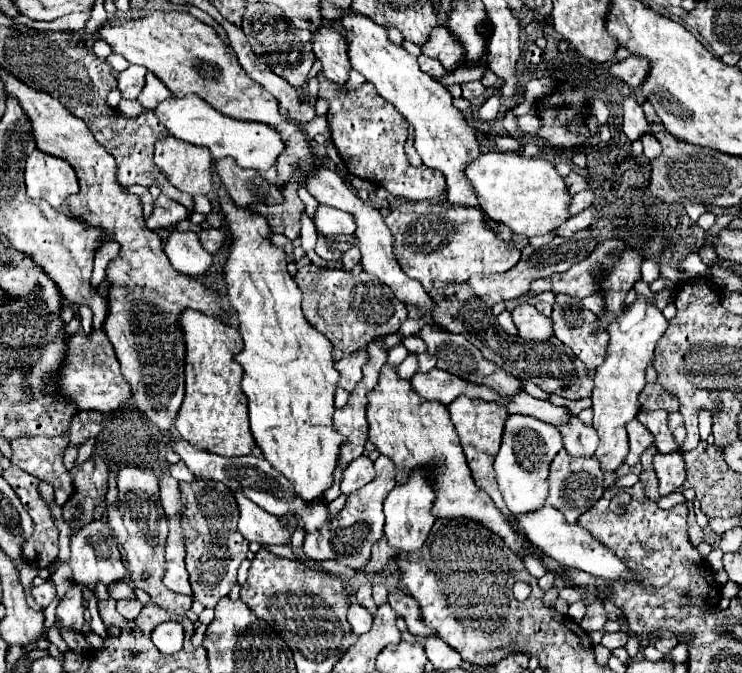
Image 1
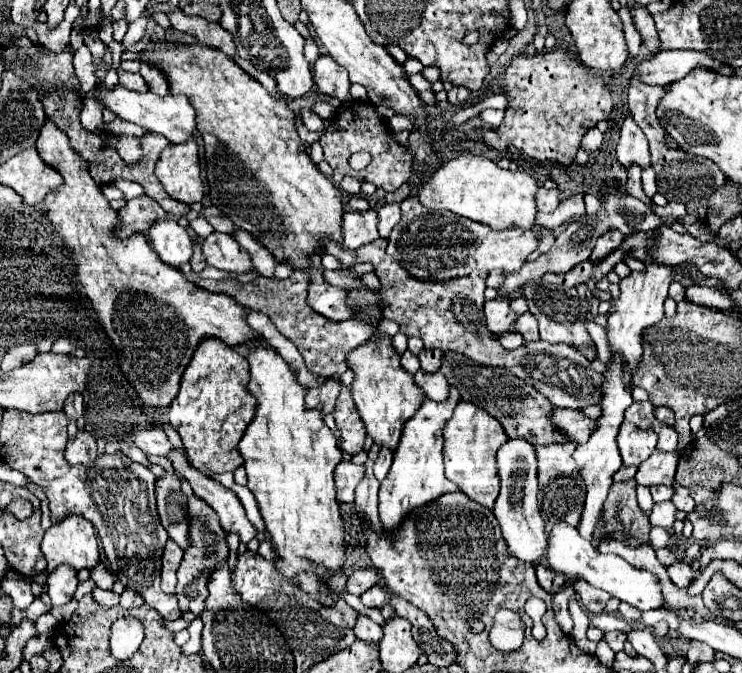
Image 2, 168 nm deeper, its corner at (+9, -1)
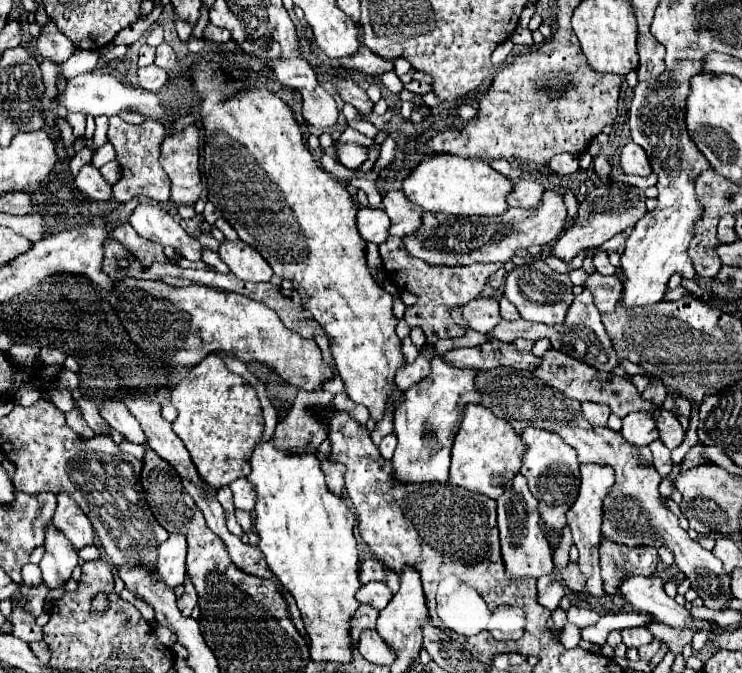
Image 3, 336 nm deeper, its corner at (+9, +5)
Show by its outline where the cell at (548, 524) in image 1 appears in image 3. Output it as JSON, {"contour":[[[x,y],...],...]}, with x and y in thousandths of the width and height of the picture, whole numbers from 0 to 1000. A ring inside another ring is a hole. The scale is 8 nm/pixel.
{"contour":[[[846,857],[836,869],[836,878],[841,890],[857,902],[857,908],[865,911],[879,911],[887,923],[906,929],[911,935],[930,932],[938,941],[951,938],[951,941],[965,941],[968,932],[960,932],[954,923],[938,923],[930,917],[925,902],[911,899],[906,887],[895,881],[895,866],[892,860],[873,860],[873,857]]]}

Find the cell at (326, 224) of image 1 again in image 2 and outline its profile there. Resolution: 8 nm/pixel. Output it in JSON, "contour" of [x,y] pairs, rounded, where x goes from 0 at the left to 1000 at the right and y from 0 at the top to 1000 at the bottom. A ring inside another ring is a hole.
{"contour":[[[464,314],[461,322],[461,355],[464,364],[472,370],[488,367],[493,361],[507,358],[509,340],[507,340],[507,316],[504,314]]]}

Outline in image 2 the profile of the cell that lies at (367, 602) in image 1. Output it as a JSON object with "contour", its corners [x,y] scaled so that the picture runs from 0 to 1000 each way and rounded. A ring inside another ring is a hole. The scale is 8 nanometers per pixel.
{"contour":[[[488,845],[488,848],[477,848],[472,857],[469,857],[469,866],[466,866],[466,875],[485,887],[493,875],[499,875],[501,869],[509,866],[509,851],[507,845]]]}

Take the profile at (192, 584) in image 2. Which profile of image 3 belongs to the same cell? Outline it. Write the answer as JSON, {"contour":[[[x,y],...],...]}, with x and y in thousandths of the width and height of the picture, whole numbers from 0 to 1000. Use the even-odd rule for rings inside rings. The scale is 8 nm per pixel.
{"contour":[[[251,857],[251,863],[248,863],[248,872],[251,872],[251,878],[248,878],[248,884],[240,890],[240,905],[243,905],[243,911],[248,914],[248,917],[256,917],[256,911],[259,911],[259,905],[261,905],[261,899],[264,899],[264,875],[261,875],[261,869],[259,869],[259,863]]]}

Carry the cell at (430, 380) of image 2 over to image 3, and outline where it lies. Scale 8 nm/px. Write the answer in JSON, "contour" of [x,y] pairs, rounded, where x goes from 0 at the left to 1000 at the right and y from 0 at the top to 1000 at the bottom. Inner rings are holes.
{"contour":[[[566,525],[558,539],[547,539],[547,542],[542,542],[536,548],[536,554],[531,560],[534,563],[534,575],[539,581],[547,581],[555,572],[561,572],[563,566],[569,566],[577,554],[580,554],[580,536],[577,536],[574,525]]]}

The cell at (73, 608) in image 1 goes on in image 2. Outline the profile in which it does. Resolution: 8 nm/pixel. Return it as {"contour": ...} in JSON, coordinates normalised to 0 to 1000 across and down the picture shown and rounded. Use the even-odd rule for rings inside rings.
{"contour":[[[92,840],[75,842],[65,857],[65,884],[70,890],[70,899],[89,899],[100,887],[105,869],[102,848]]]}

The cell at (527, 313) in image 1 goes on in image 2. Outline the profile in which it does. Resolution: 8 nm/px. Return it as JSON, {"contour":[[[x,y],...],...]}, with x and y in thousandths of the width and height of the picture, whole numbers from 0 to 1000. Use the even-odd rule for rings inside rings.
{"contour":[[[668,441],[663,447],[652,450],[652,465],[655,465],[655,480],[666,495],[679,495],[679,492],[693,492],[698,468],[690,462],[687,447]]]}

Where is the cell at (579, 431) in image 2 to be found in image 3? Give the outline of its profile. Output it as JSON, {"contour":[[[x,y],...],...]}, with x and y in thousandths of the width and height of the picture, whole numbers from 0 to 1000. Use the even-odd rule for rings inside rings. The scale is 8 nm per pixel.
{"contour":[[[784,599],[784,611],[787,611],[787,620],[790,620],[798,632],[817,632],[817,626],[819,626],[819,620],[822,620],[822,605],[819,605],[819,602]]]}

